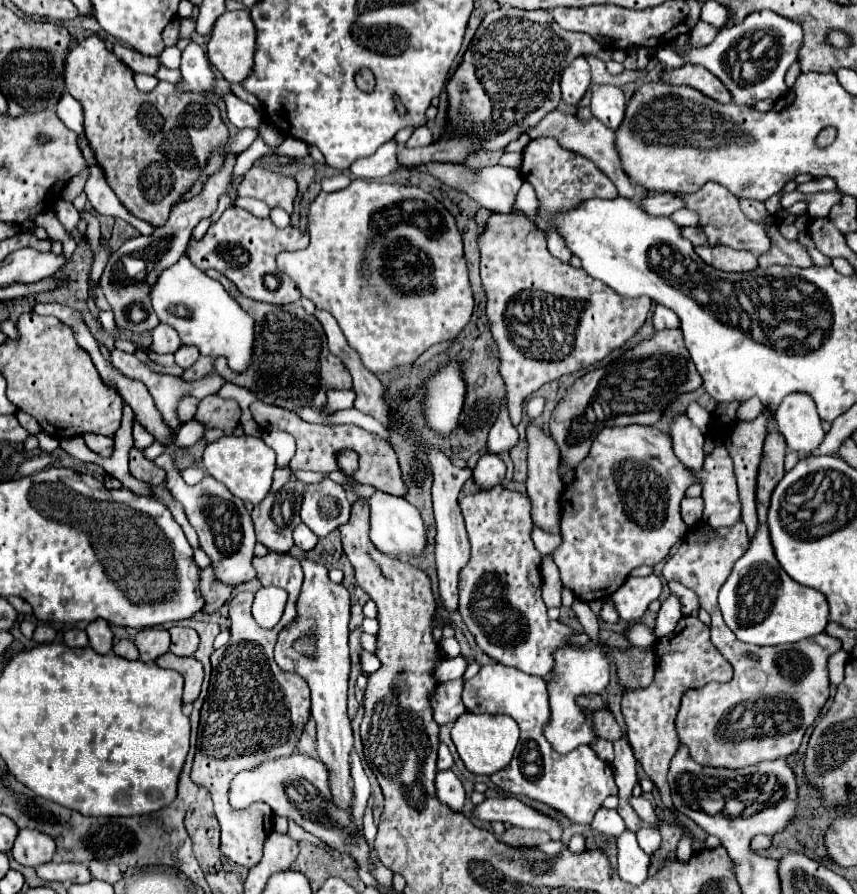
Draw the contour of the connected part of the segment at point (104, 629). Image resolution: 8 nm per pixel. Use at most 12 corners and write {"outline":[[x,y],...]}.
{"outline":[[106,620],[88,624],[90,646],[98,654],[108,654],[114,634]]}

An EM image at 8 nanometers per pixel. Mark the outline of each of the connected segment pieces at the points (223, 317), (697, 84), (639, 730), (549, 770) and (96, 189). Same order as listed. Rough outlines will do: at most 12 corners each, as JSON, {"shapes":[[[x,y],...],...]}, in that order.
{"shapes":[[[186,256],[152,288],[182,344],[248,370],[254,318]],[[702,66],[668,70],[660,82],[732,102],[726,86]],[[698,618],[658,640],[656,676],[626,690],[628,742],[663,804],[690,688],[730,682],[732,666]],[[504,664],[464,682],[468,712],[520,726],[512,762],[490,780],[574,824],[618,796],[590,746],[544,740],[546,682]],[[98,166],[84,192],[102,216],[122,218],[140,234],[152,226],[134,218],[114,196]]]}

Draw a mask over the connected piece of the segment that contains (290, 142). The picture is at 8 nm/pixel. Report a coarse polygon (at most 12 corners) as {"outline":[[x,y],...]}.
{"outline":[[288,136],[274,154],[306,156],[306,142]]}

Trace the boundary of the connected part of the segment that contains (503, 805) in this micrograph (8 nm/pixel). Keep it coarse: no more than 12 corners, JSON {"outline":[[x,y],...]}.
{"outline":[[490,798],[474,806],[484,822],[510,822],[536,828],[560,840],[562,828],[552,818],[518,798]]}

